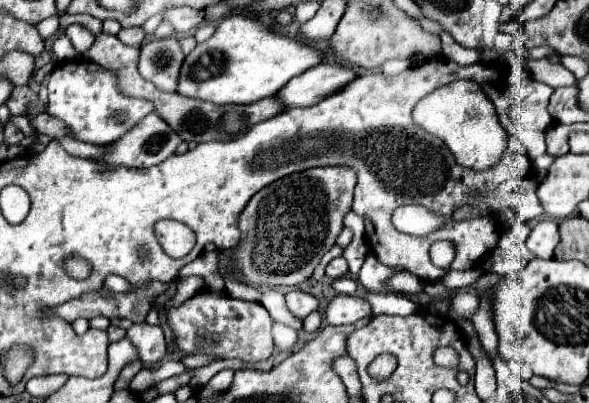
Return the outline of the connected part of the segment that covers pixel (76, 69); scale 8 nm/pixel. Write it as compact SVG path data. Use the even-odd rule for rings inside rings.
M86 58L60 62L50 74L48 92L48 112L64 120L76 140L90 144L112 144L114 140L120 140L122 134L138 124L138 120L154 112L150 100L124 96L118 88L116 74Z

